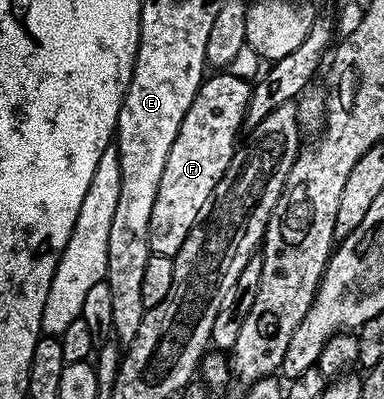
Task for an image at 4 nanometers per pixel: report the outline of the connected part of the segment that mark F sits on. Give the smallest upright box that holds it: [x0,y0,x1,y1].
[149,73,252,257]

